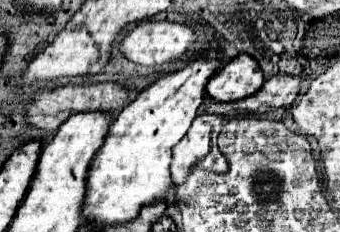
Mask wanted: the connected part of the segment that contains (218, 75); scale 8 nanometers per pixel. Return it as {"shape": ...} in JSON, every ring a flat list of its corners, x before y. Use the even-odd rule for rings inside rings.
{"shape":[[239,54,211,76,207,84,207,94,213,100,221,102,241,100,255,94,261,88,263,80,265,78,257,60,249,54]]}

